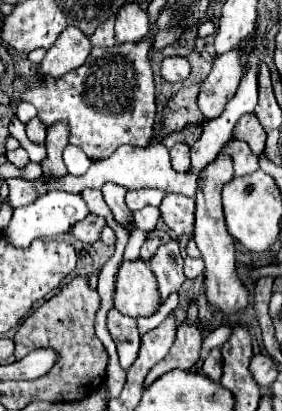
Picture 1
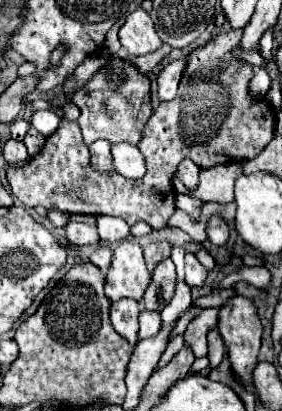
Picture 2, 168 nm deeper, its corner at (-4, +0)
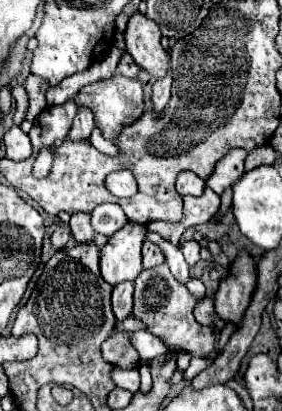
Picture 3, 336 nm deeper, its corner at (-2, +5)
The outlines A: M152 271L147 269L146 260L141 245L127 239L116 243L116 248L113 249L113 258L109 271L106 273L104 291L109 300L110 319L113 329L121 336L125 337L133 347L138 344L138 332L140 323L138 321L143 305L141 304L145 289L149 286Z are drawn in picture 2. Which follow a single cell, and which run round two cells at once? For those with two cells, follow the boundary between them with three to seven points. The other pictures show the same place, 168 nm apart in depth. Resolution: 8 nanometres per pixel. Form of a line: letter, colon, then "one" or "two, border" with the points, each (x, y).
A: two, border (140, 302), (134, 298), (124, 296), (111, 303)

